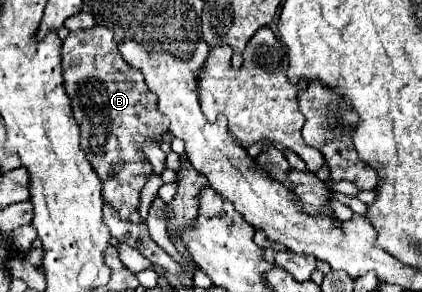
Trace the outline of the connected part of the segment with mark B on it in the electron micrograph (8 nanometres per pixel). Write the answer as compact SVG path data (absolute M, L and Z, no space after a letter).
M104 26L70 32L62 44L62 68L74 118L82 132L82 150L102 180L104 200L120 218L128 220L130 212L138 208L140 190L152 174L142 142L148 136L160 138L166 134L168 118L158 112L158 98L146 88L142 72L122 58L112 30Z

